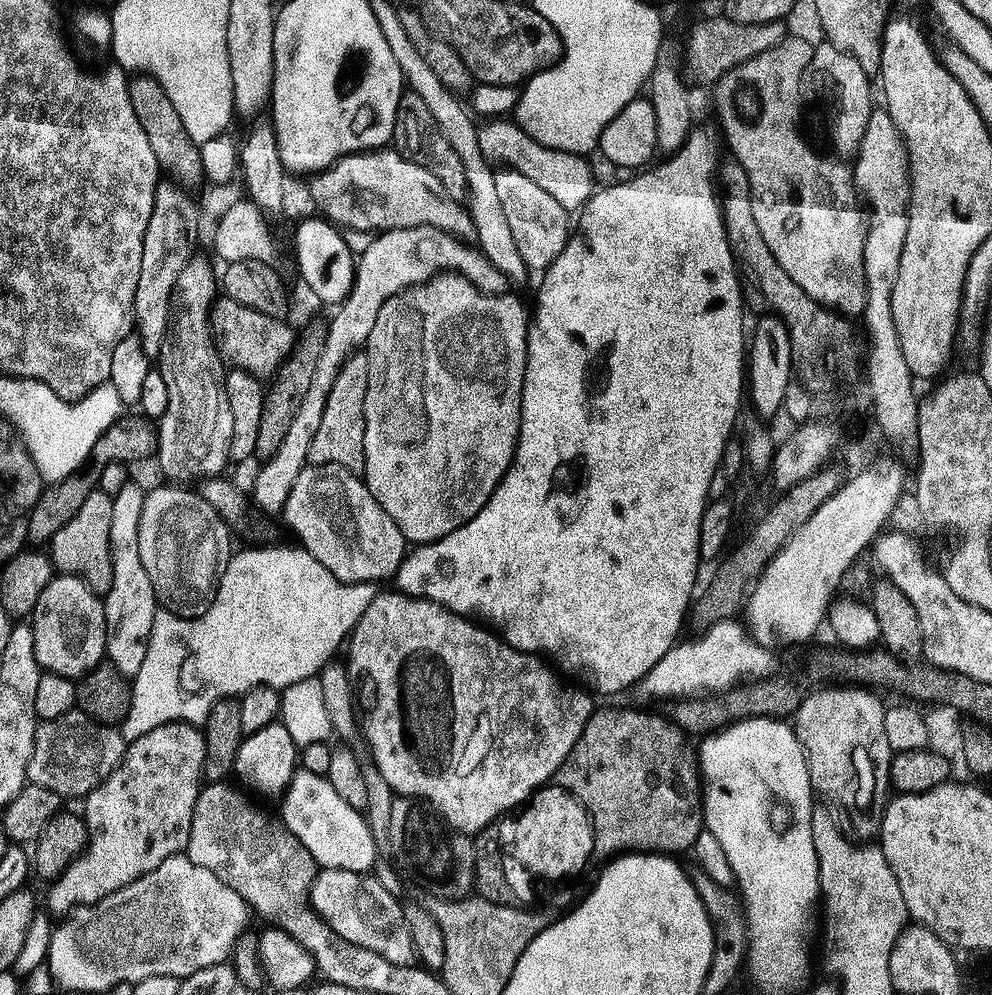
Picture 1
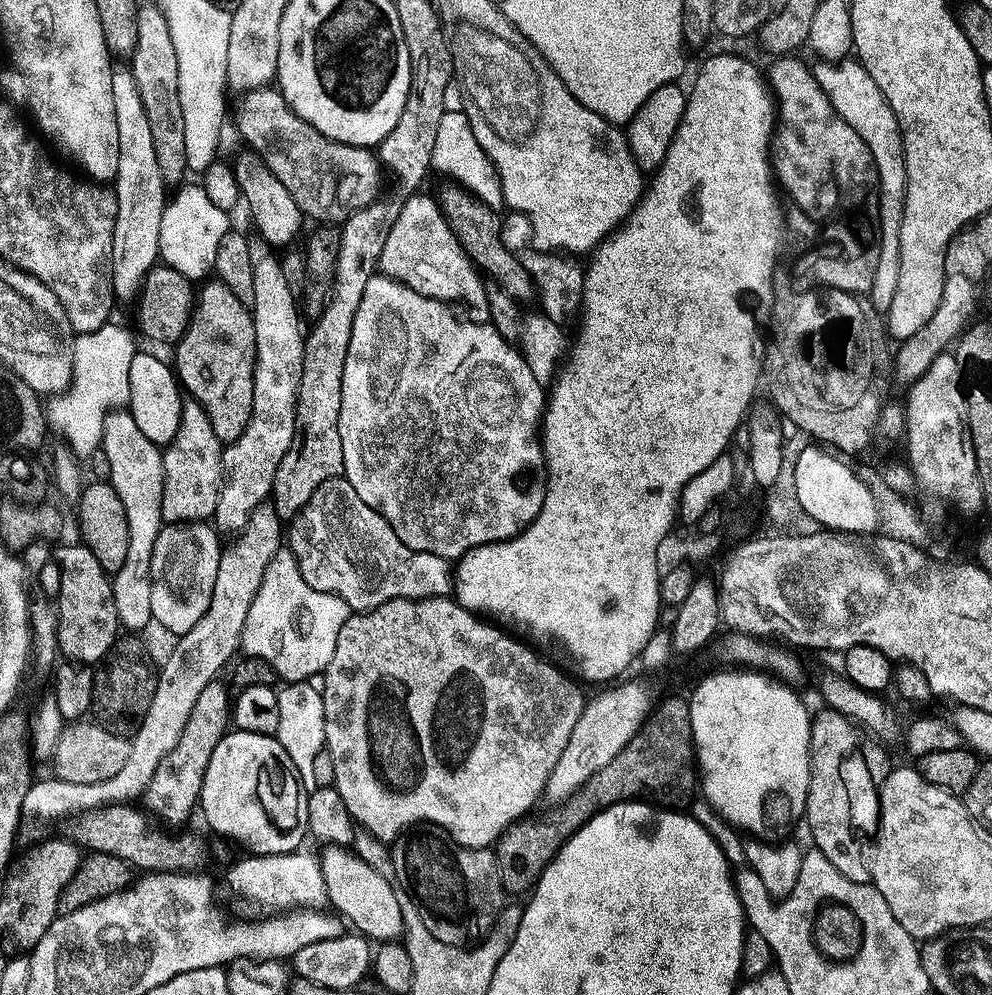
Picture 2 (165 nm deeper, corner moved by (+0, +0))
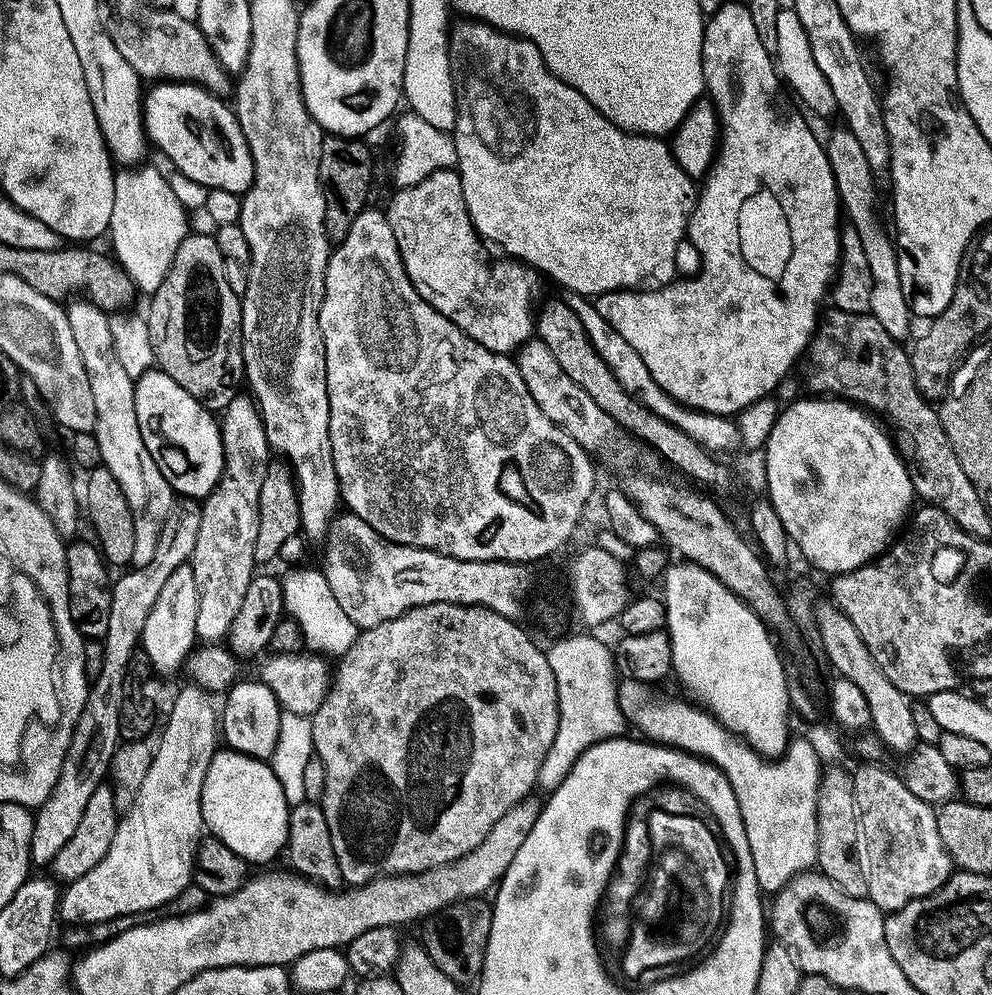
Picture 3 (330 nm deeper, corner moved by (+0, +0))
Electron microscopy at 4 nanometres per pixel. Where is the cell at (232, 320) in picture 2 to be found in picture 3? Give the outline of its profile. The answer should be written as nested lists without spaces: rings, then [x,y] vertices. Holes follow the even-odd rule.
[[[188,234],[181,242],[179,248],[176,249],[176,257],[173,260],[173,266],[168,276],[161,284],[161,288],[151,297],[148,312],[146,311],[146,319],[148,321],[148,329],[150,330],[150,342],[154,346],[154,354],[156,355],[155,363],[158,365],[159,371],[170,374],[170,378],[174,378],[174,382],[178,382],[178,386],[185,388],[191,396],[204,405],[209,412],[213,414],[223,413],[232,404],[237,403],[238,396],[236,391],[239,390],[240,384],[242,388],[242,376],[244,371],[244,306],[242,303],[241,293],[232,289],[230,281],[224,277],[224,252],[220,249],[220,244],[212,236],[194,236]]]

